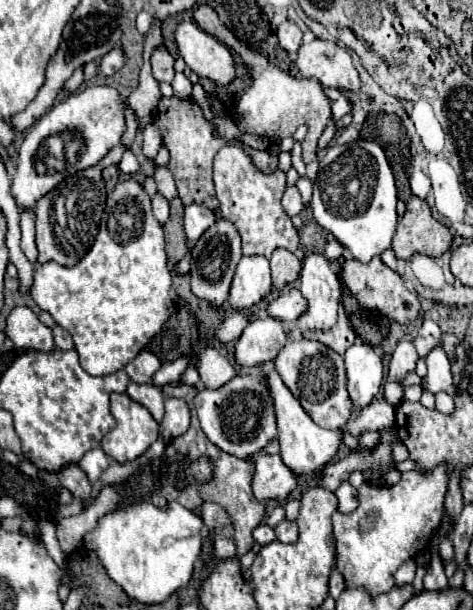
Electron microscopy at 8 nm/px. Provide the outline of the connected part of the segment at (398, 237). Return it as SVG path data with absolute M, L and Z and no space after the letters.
M411 197L407 201L407 211L397 225L391 249L397 259L405 261L415 253L439 257L451 249L451 241L453 235L443 223L433 219L429 205L419 197Z

